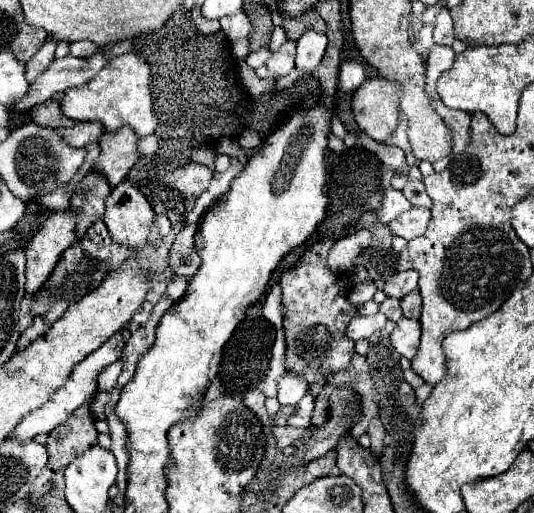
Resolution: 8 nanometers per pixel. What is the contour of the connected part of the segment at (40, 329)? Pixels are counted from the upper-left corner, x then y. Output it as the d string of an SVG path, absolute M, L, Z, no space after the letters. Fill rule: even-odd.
M35 317L33 319L33 323L25 329L25 333L19 337L19 343L17 343L17 351L23 351L29 343L33 343L41 333L45 333L47 331L47 325L45 325L45 321L43 321L43 317Z

